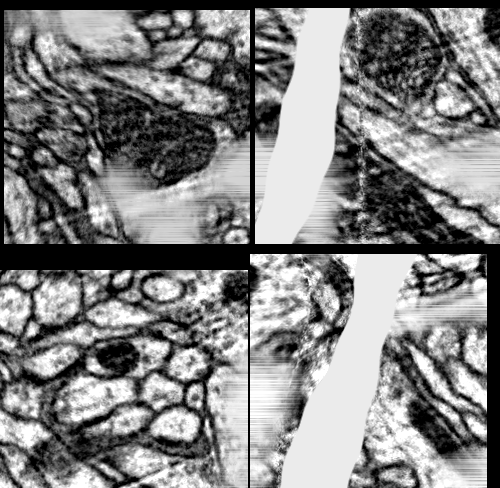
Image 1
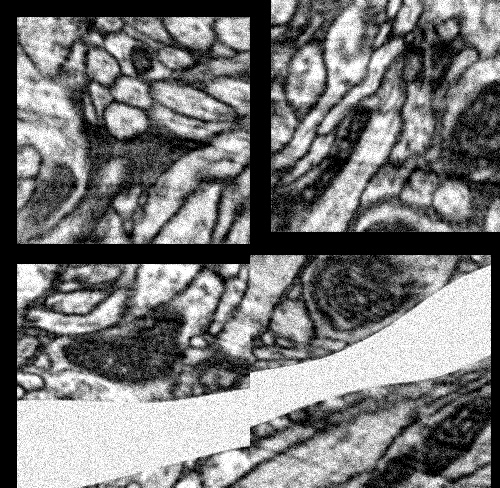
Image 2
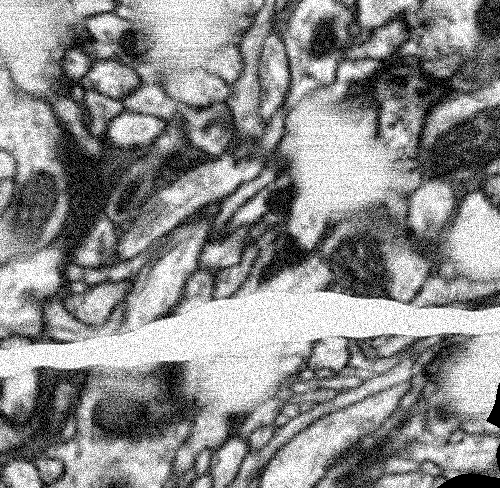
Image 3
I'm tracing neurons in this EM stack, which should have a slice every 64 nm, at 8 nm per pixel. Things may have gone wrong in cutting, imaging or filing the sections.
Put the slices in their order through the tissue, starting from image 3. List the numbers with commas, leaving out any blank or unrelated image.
3, 2, 1

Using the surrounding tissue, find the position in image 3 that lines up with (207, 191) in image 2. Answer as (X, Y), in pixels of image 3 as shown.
(208, 206)

